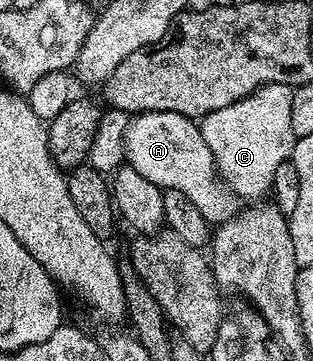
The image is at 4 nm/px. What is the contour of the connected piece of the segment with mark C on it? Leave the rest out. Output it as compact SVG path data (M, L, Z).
M266 84L255 89L250 95L230 104L229 107L219 108L210 112L200 123L203 139L214 155L217 176L227 182L229 189L239 198L258 201L268 192L280 167L291 160L293 147L297 141L291 130L291 100L293 86L286 84Z

